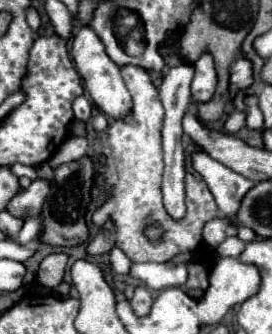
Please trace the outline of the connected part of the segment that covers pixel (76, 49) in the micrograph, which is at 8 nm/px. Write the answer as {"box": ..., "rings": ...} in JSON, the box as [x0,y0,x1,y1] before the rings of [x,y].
{"box":[71,27,133,119],"rings":[[[81,27],[79,31],[75,31],[73,41],[71,41],[71,57],[75,61],[77,71],[83,77],[85,89],[89,91],[89,95],[91,95],[93,103],[99,107],[99,111],[103,111],[105,115],[109,115],[113,119],[125,119],[127,115],[133,113],[133,101],[121,79],[121,71],[119,71],[119,67],[115,67],[115,63],[103,51],[103,43],[91,27]]]}

